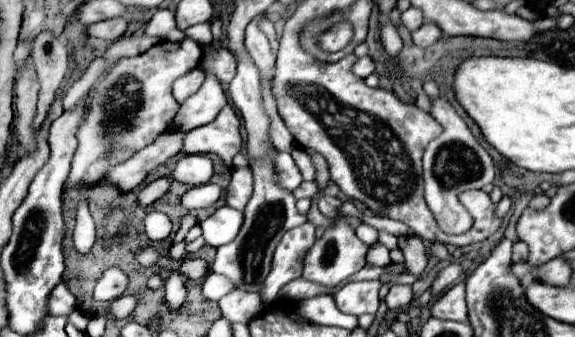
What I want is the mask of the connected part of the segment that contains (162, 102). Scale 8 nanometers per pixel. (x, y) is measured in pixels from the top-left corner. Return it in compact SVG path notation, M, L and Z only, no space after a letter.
M192 39L180 43L162 41L138 57L120 59L90 91L90 107L78 131L78 149L72 159L66 187L96 183L108 175L110 167L154 143L180 109L172 97L172 83L196 69L200 59L202 47Z

